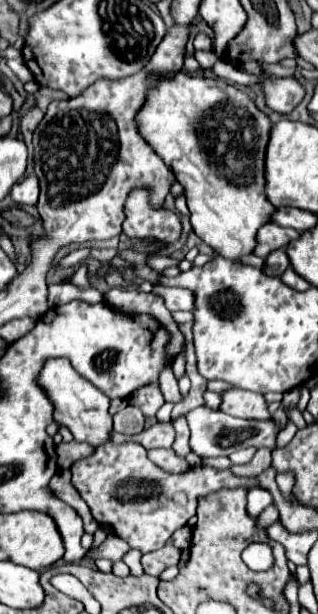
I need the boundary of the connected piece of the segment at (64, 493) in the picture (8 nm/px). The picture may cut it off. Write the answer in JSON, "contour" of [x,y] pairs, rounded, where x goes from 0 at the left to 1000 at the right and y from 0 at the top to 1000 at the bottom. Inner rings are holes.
{"contour":[[[189,764],[157,782],[154,792],[167,803],[204,819],[230,826],[264,849],[264,865],[296,868],[308,862],[308,852],[296,849],[270,818],[223,787],[223,767]]]}

